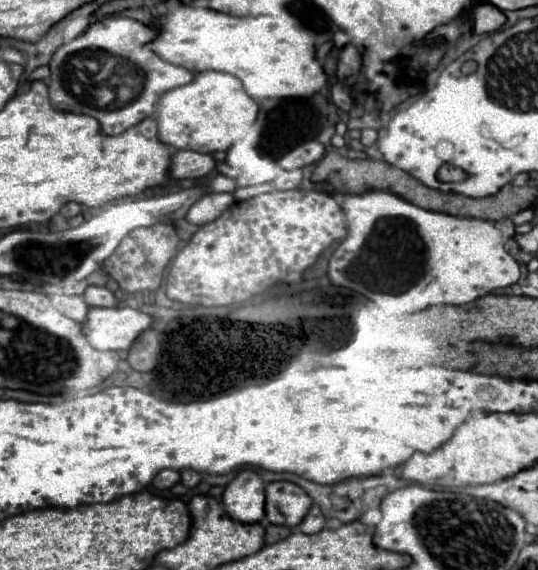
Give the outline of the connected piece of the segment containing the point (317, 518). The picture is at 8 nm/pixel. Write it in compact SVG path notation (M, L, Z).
M312 504L310 512L306 514L306 518L304 518L304 522L298 526L298 530L304 532L304 534L316 534L316 532L320 532L322 528L324 528L324 516L322 516L320 508L318 508L316 504Z

